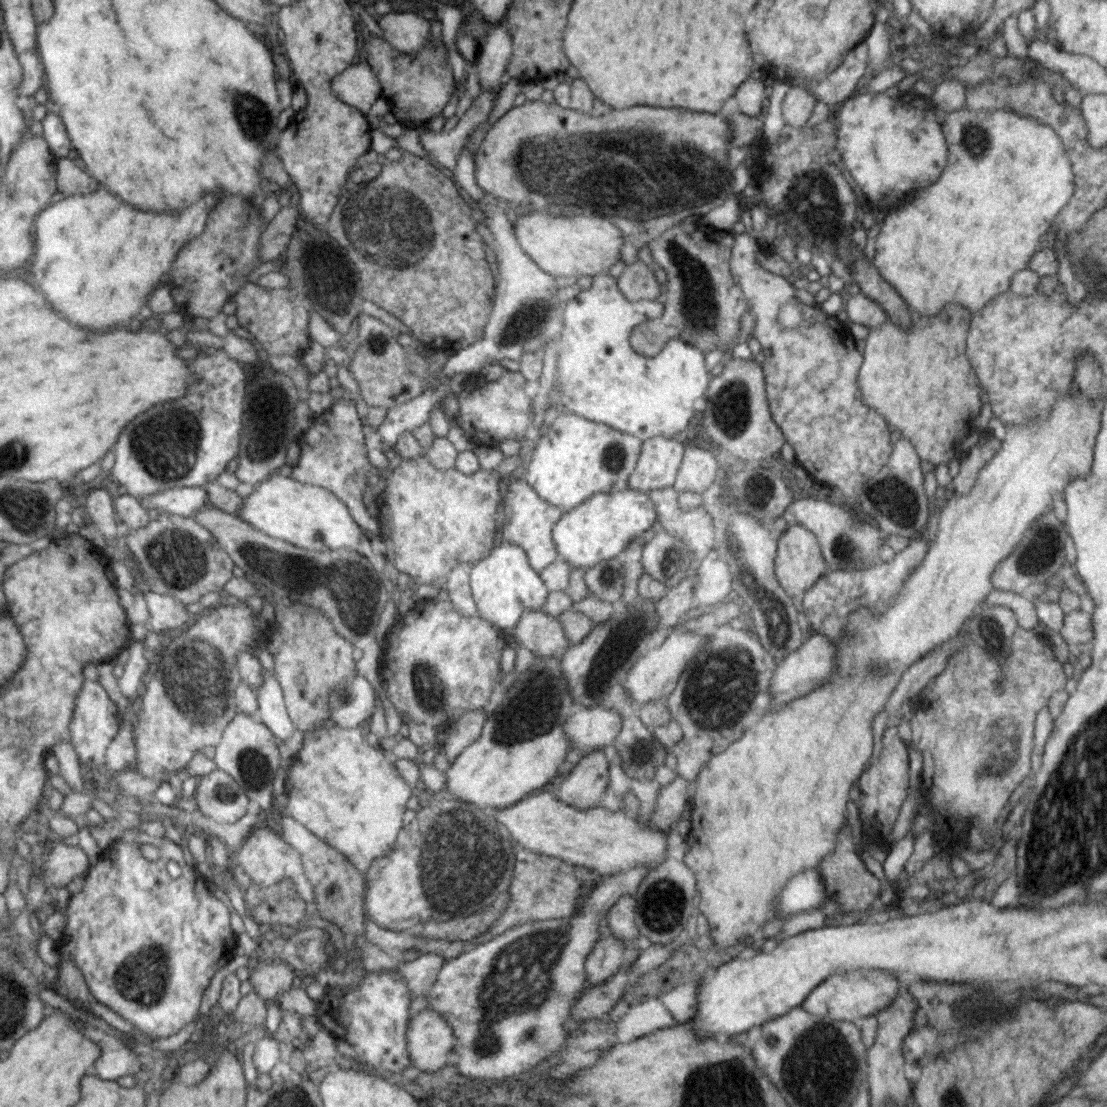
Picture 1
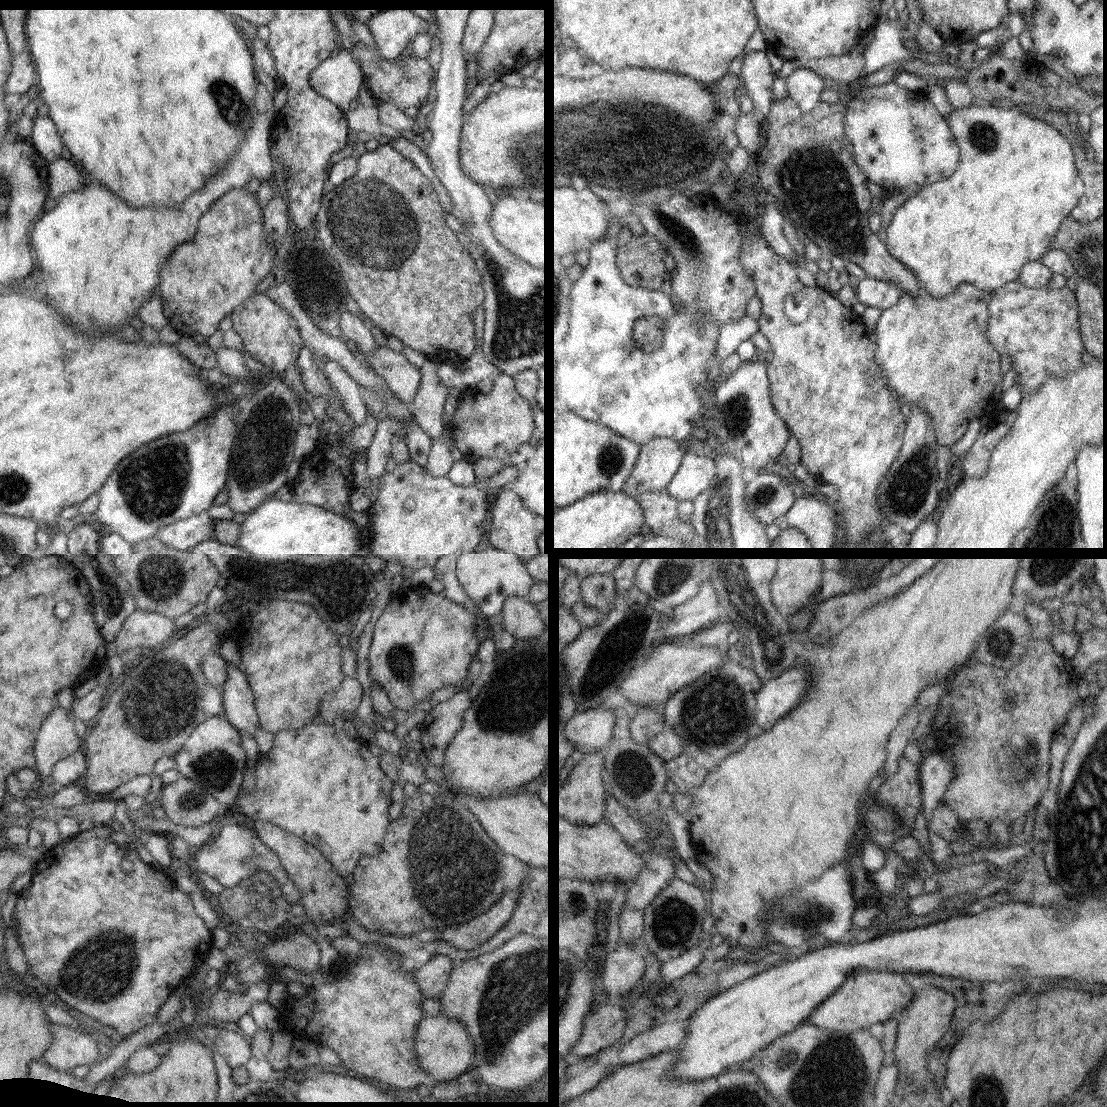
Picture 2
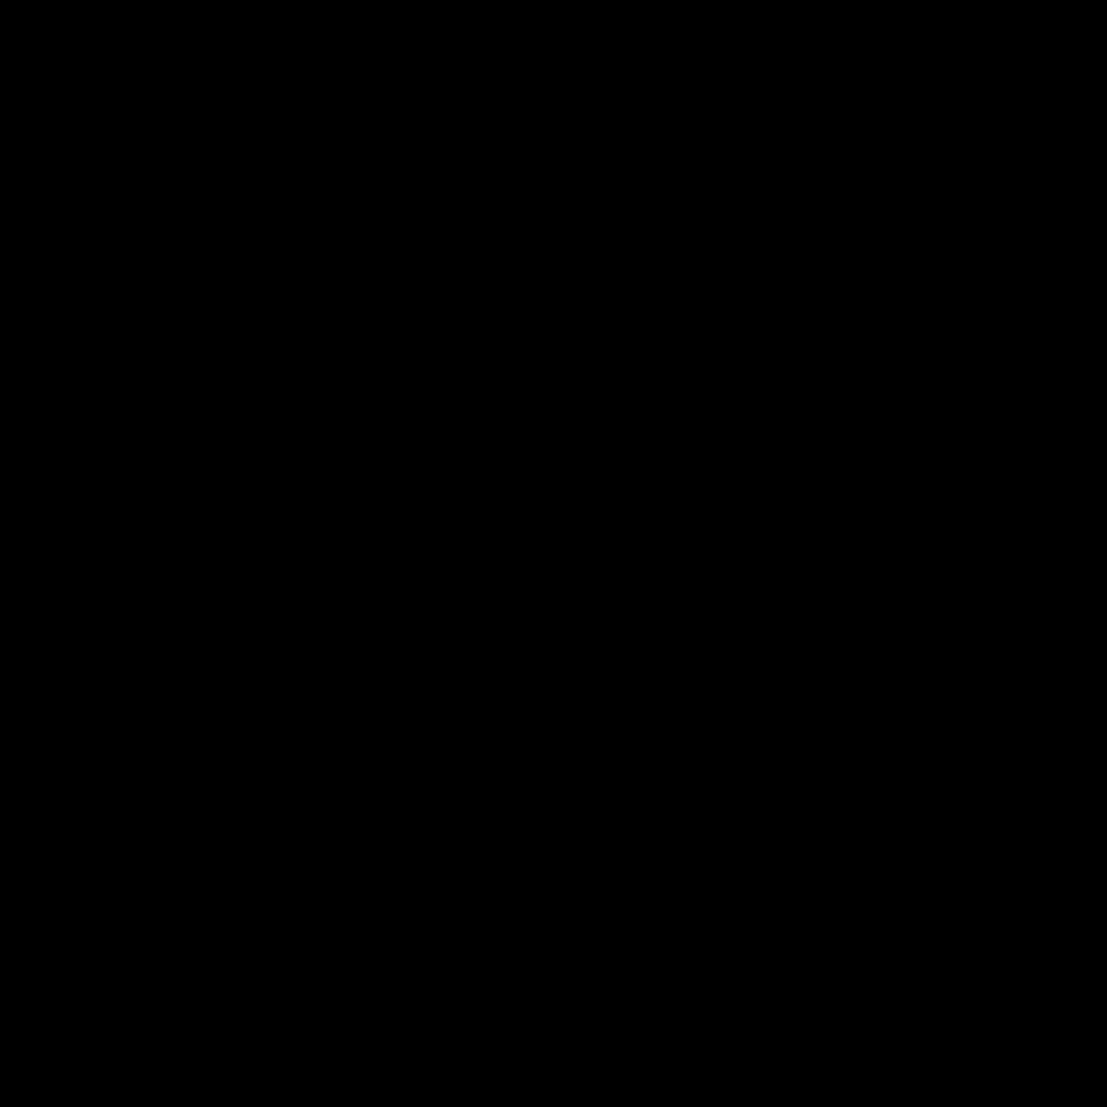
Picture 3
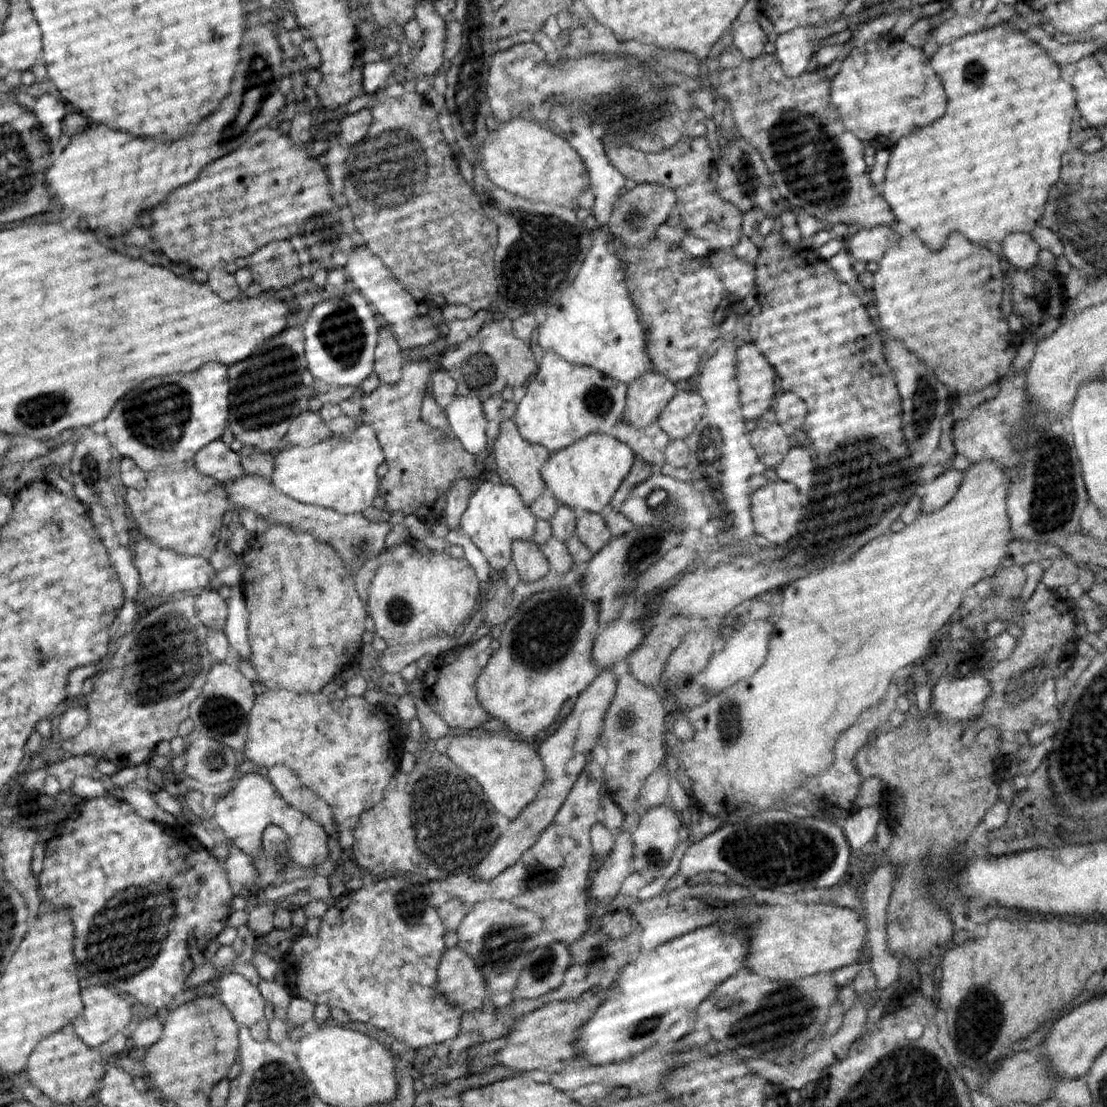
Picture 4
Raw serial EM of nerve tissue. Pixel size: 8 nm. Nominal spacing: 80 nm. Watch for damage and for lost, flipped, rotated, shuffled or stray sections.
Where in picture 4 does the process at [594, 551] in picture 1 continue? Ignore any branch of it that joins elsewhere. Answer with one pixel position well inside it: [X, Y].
[586, 475]

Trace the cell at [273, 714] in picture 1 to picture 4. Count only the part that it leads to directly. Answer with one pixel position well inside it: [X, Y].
[237, 626]

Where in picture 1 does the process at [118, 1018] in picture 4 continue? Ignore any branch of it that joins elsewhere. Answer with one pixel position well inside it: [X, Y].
[116, 1061]

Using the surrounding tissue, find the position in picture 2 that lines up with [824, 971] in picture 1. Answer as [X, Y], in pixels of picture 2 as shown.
[846, 985]

